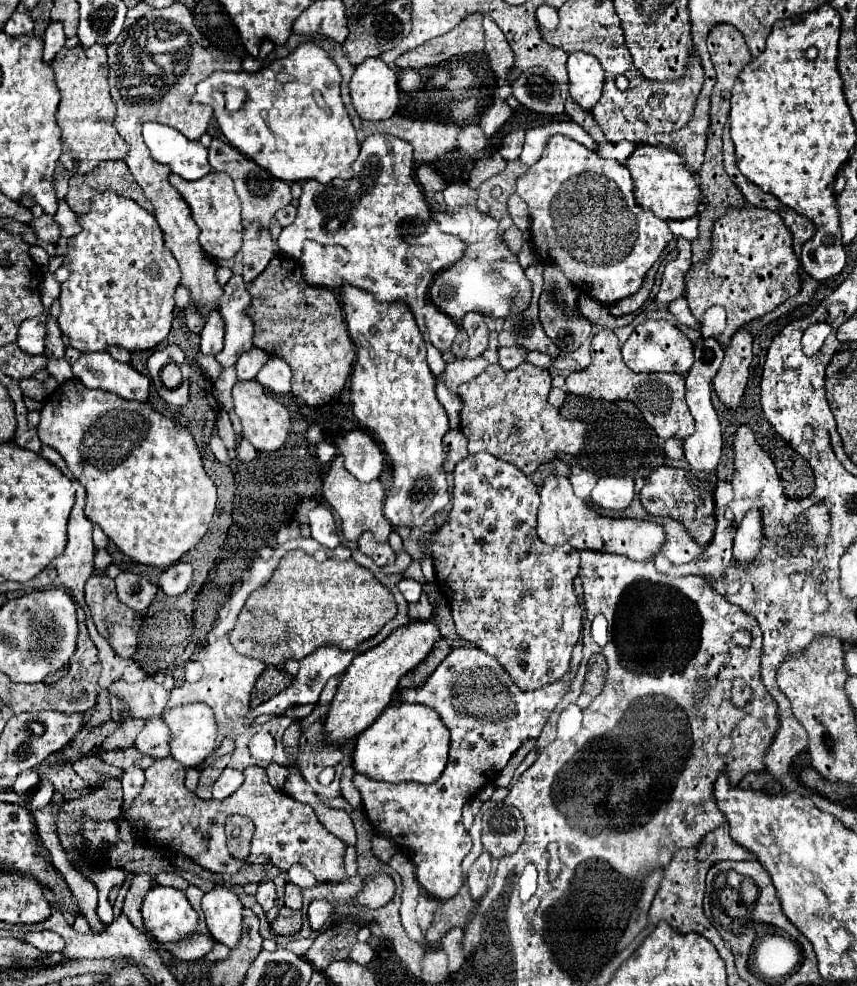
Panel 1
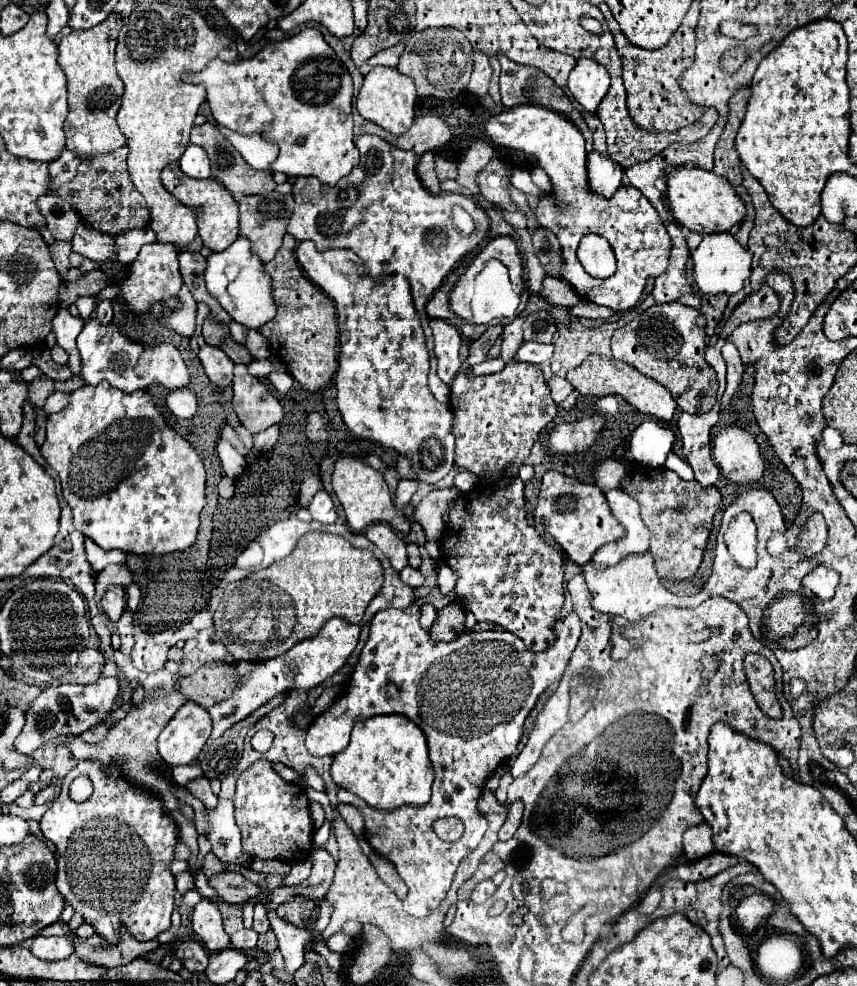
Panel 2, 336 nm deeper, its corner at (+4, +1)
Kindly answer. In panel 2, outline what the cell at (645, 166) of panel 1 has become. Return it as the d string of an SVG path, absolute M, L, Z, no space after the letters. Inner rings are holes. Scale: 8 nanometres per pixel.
M674 166L666 176L666 200L674 220L682 224L684 228L692 232L700 232L700 234L728 232L734 224L742 222L746 212L742 200L736 196L728 180L704 168Z

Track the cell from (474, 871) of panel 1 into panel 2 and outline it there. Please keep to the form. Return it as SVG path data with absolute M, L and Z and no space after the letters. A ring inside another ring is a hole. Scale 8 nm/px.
M482 880L482 882L478 882L476 884L476 888L472 890L472 902L474 904L482 904L486 898L490 898L492 894L494 894L494 890L496 890L496 886L494 886L494 882L492 880Z

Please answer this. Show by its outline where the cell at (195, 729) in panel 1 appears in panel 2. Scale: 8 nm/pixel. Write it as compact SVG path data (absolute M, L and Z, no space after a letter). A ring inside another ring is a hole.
M186 702L158 736L160 758L170 766L192 764L210 738L210 732L212 720L208 710Z

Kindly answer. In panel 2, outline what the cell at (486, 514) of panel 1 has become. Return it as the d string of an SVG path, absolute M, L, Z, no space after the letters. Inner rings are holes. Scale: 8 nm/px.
M516 476L508 486L478 484L468 494L462 494L448 510L450 522L442 532L442 558L456 574L456 600L470 610L478 622L492 622L498 628L512 632L524 640L530 652L544 652L556 642L554 626L564 604L564 554L562 550L544 542L538 530L530 524L524 500L524 484Z

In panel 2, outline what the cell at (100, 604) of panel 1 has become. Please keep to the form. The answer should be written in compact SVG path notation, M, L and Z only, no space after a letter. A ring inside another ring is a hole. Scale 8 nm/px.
M110 586L102 598L102 608L108 614L108 618L112 622L118 622L120 614L126 608L126 596L124 596L124 588L122 586Z

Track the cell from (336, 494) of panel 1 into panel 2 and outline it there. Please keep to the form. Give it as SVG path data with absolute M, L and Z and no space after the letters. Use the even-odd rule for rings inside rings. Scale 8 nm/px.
M340 458L334 464L334 472L332 472L332 486L334 486L334 494L340 500L348 526L352 532L364 532L370 524L378 524L378 522L386 522L390 524L398 534L408 534L410 532L410 522L398 514L392 506L392 498L390 498L390 490L388 484L384 480L384 476L374 470L372 466L356 460L356 458Z

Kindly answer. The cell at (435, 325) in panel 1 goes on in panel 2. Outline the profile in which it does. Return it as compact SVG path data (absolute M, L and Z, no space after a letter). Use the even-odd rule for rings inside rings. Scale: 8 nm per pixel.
M432 318L430 328L434 332L434 354L438 360L438 376L442 382L452 384L460 370L458 358L458 350L462 344L460 330L440 318Z

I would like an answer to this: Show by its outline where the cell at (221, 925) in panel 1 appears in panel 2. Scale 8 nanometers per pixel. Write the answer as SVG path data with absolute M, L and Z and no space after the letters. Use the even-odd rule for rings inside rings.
M202 898L200 904L194 908L192 928L204 942L208 952L218 952L230 946L230 936L222 928L222 914L218 906L208 898Z

